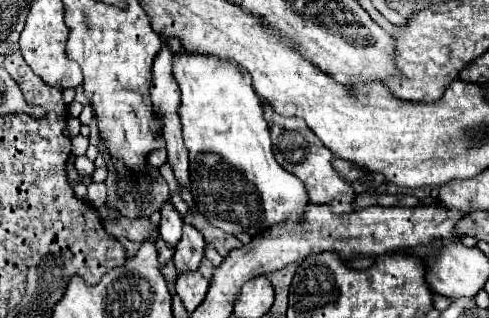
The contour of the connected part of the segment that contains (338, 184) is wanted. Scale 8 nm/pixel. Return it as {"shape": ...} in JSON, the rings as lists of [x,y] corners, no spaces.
{"shape":[[[272,112],[272,116],[268,116],[268,124],[270,124],[270,132],[272,132],[272,150],[274,150],[278,164],[304,182],[310,202],[312,204],[340,202],[342,212],[352,212],[354,198],[356,198],[352,184],[340,172],[334,170],[334,166],[332,166],[334,154],[320,142],[320,138],[314,136],[314,132],[306,126],[306,122],[302,122],[302,118],[284,118],[284,116]]]}

